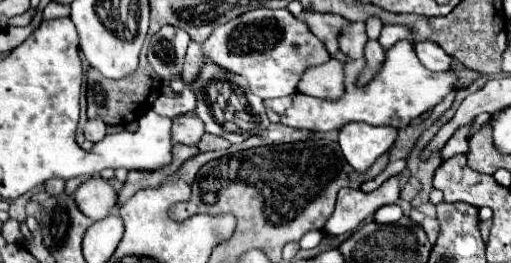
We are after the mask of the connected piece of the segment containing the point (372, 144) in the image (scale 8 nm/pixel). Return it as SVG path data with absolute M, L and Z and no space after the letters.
M348 122L340 128L338 144L346 162L358 170L366 172L378 156L388 152L396 142L398 128L394 126L370 126L362 122Z

